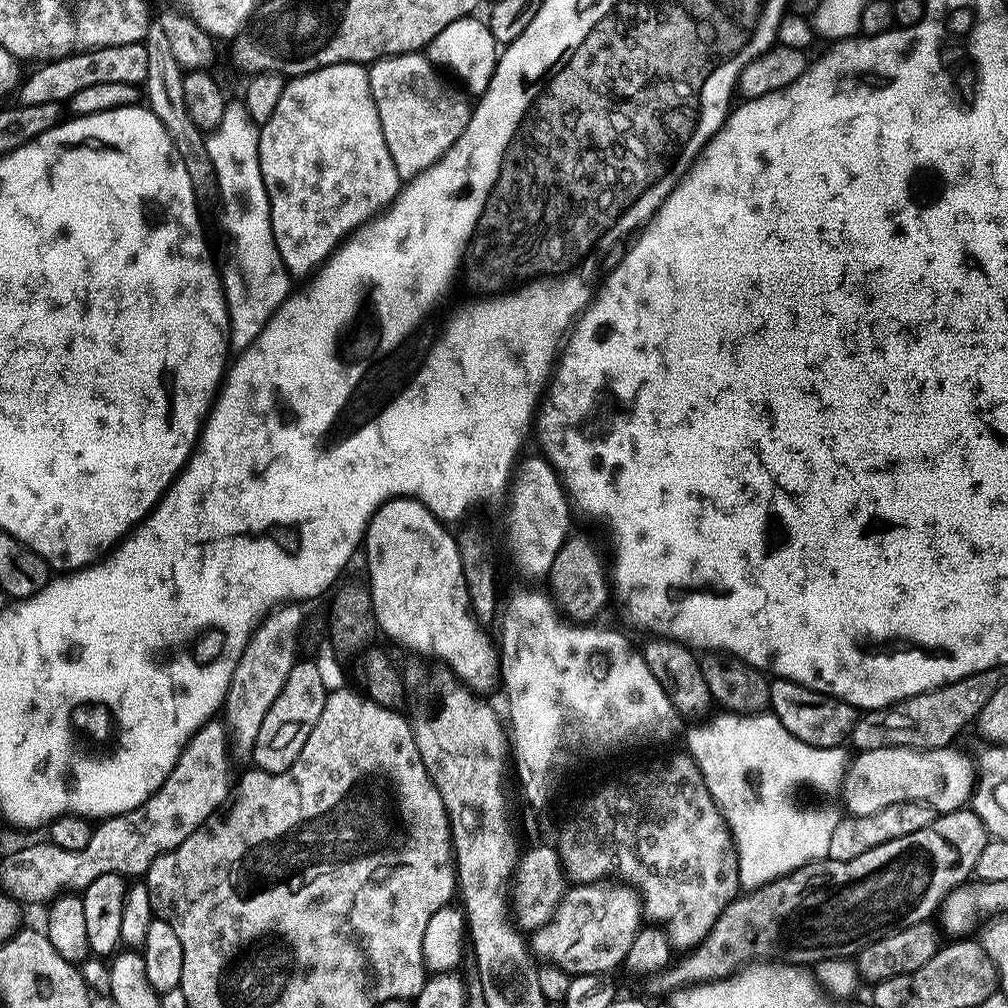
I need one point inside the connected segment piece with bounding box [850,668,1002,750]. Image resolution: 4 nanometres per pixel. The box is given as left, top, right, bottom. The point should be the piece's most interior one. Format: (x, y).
(932, 719)

